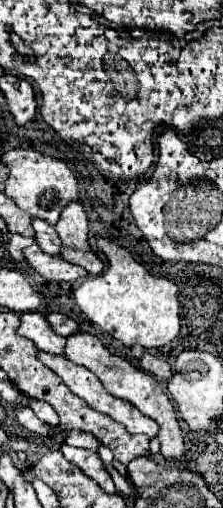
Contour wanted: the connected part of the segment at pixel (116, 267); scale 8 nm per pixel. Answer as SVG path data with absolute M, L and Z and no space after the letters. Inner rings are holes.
M97 238L97 248L107 258L107 270L95 278L85 278L85 282L75 288L73 296L79 310L125 346L139 344L143 348L159 348L169 344L181 328L179 288L171 280L151 276L125 248L107 238Z

